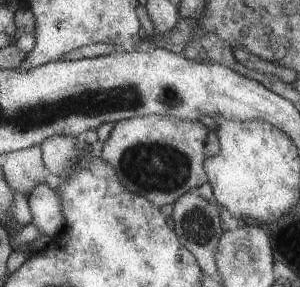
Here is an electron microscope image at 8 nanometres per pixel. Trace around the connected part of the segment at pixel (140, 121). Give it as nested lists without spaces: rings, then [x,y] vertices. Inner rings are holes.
[[[143,115],[117,121],[98,153],[114,168],[124,188],[160,208],[163,204],[175,202],[189,188],[197,188],[207,180],[207,142],[209,156],[213,156],[219,152],[217,139],[215,132],[209,130],[207,134],[207,128],[200,121]]]

